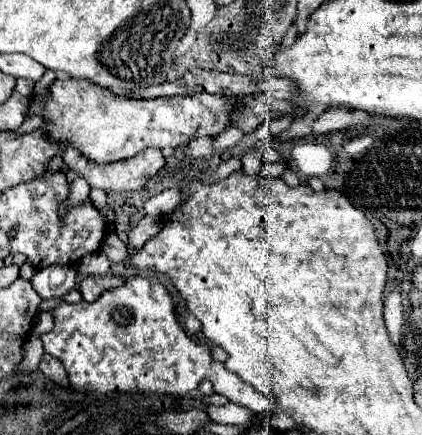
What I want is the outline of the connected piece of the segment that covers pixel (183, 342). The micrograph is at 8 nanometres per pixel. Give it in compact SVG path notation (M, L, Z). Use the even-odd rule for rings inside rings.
M139 275L127 279L125 285L105 291L93 303L63 303L53 309L53 315L55 327L41 335L41 341L45 351L65 365L75 389L87 389L99 397L117 391L187 395L207 377L215 393L225 395L231 403L243 405L257 415L273 409L273 403L265 395L247 387L247 383L229 373L223 363L215 363L207 345L201 347L185 335L167 289L151 277Z

